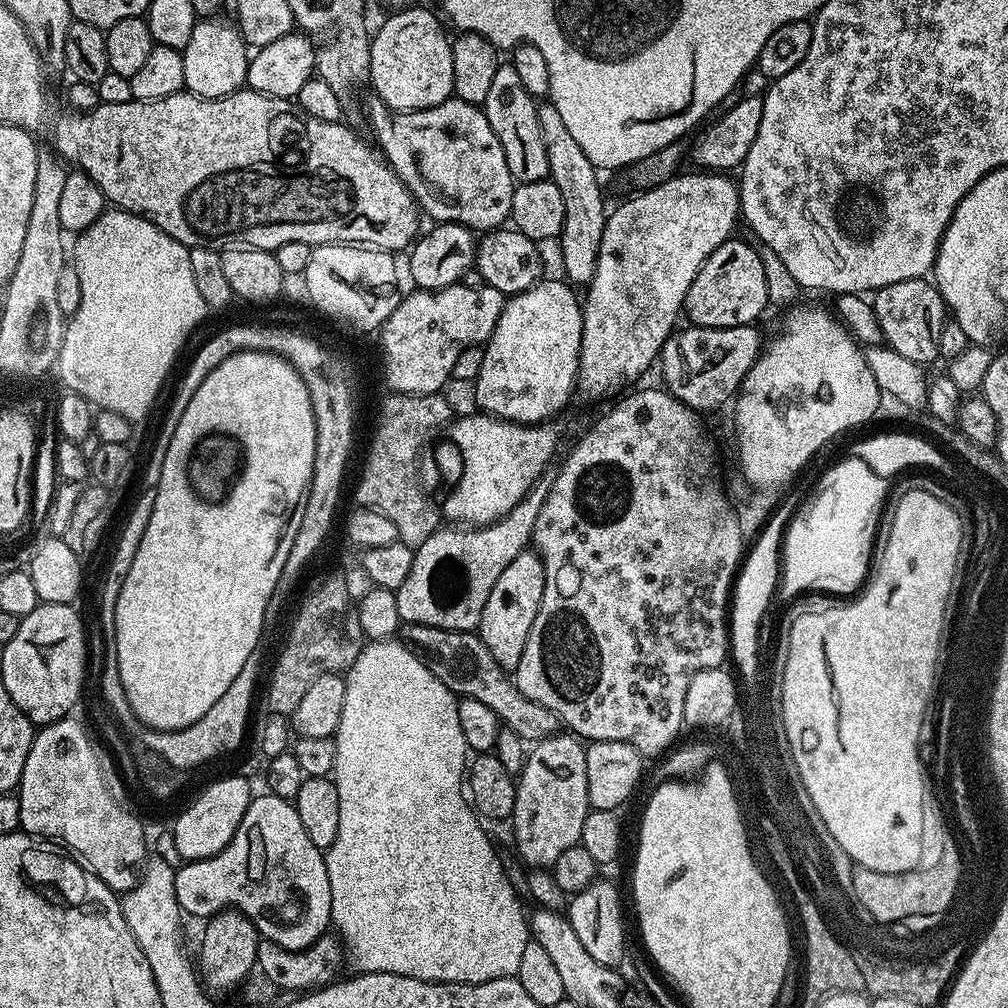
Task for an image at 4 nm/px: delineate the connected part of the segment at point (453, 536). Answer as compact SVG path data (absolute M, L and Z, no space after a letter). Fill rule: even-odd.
M547 479L537 480L536 485L528 491L528 497L518 502L518 506L510 510L510 514L494 524L468 526L463 530L441 526L434 534L430 534L430 538L426 538L426 542L422 542L422 546L413 551L410 574L406 574L406 582L402 582L402 586L395 589L401 621L405 625L434 626L447 632L470 632L479 629L482 606L486 606L486 598L490 598L494 582L498 582L502 570L506 570L506 566L510 566L510 562L514 562L514 558L518 558L518 554L529 547L534 522L538 520L538 510L542 510L542 502L546 502L548 497L548 486Z

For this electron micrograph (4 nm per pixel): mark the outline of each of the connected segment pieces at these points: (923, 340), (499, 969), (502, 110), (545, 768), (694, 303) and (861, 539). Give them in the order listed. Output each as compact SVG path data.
M924 278L894 282L875 293L874 307L887 347L902 354L902 358L925 366L931 365L931 360L940 356L940 335L946 323L946 305L935 283Z
M396 638L365 643L361 647L356 661L348 667L348 671L344 676L344 685L346 686L346 702L342 706L342 722L338 722L338 730L334 737L336 742L336 757L334 758L331 770L331 775L336 781L336 789L338 790L338 838L334 838L332 845L324 852L324 865L326 866L326 874L330 882L330 906L332 907L330 924L333 929L336 927L334 932L339 937L340 943L343 944L343 955L346 957L347 963L352 963L356 967L353 969L357 973L389 972L390 974L409 976L410 978L418 978L419 980L434 980L441 984L481 984L482 982L490 982L491 980L506 978L507 976L515 977L518 965L522 962L522 954L530 942L530 920L526 912L524 916L524 908L520 905L519 898L516 897L516 888L508 881L508 872L504 869L504 864L500 861L500 856L496 853L496 848L492 845L491 838L484 833L483 826L485 827L485 825L482 823L481 817L474 811L473 805L466 795L466 769L470 764L470 749L466 738L462 738L462 726L458 723L458 706L456 705L458 697L456 693L450 691L430 671L423 659L407 643L401 642Z
M501 62L498 70L494 70L494 79L490 85L490 91L486 93L486 102L482 105L486 118L490 122L490 130L502 142L502 154L506 154L506 166L510 166L510 174L516 184L530 184L539 180L549 179L548 159L546 158L546 142L542 142L542 130L538 126L537 101L522 86L518 79L518 70L510 62Z
M572 734L549 736L533 748L536 749L527 753L524 767L518 773L510 825L517 854L532 864L528 866L533 869L548 870L565 850L579 845L582 822L590 811L586 790L586 748Z
M730 238L718 250L706 258L706 262L698 270L694 282L690 282L690 290L686 290L686 298L682 309L685 317L689 316L691 323L697 328L733 328L743 324L755 325L756 319L769 307L768 291L766 290L766 270L762 266L759 251L751 248L744 240Z
M871 463L864 467L864 472L856 472L856 468L852 468L852 472L840 472L840 476L836 476L836 472L827 471L821 476L820 489L812 504L805 503L796 512L784 533L782 575L779 578L778 592L788 600L797 595L796 600L801 594L807 593L855 593L865 583L874 560L872 539L876 536L876 524L872 520L878 519L884 508L884 499L888 496L887 482L876 473L876 468Z

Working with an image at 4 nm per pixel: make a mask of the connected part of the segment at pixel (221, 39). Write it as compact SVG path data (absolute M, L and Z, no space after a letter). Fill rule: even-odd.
M220 18L201 19L190 36L190 42L183 48L186 70L184 87L192 95L204 100L223 100L245 87L250 49L240 36L239 27L229 24L223 24Z

